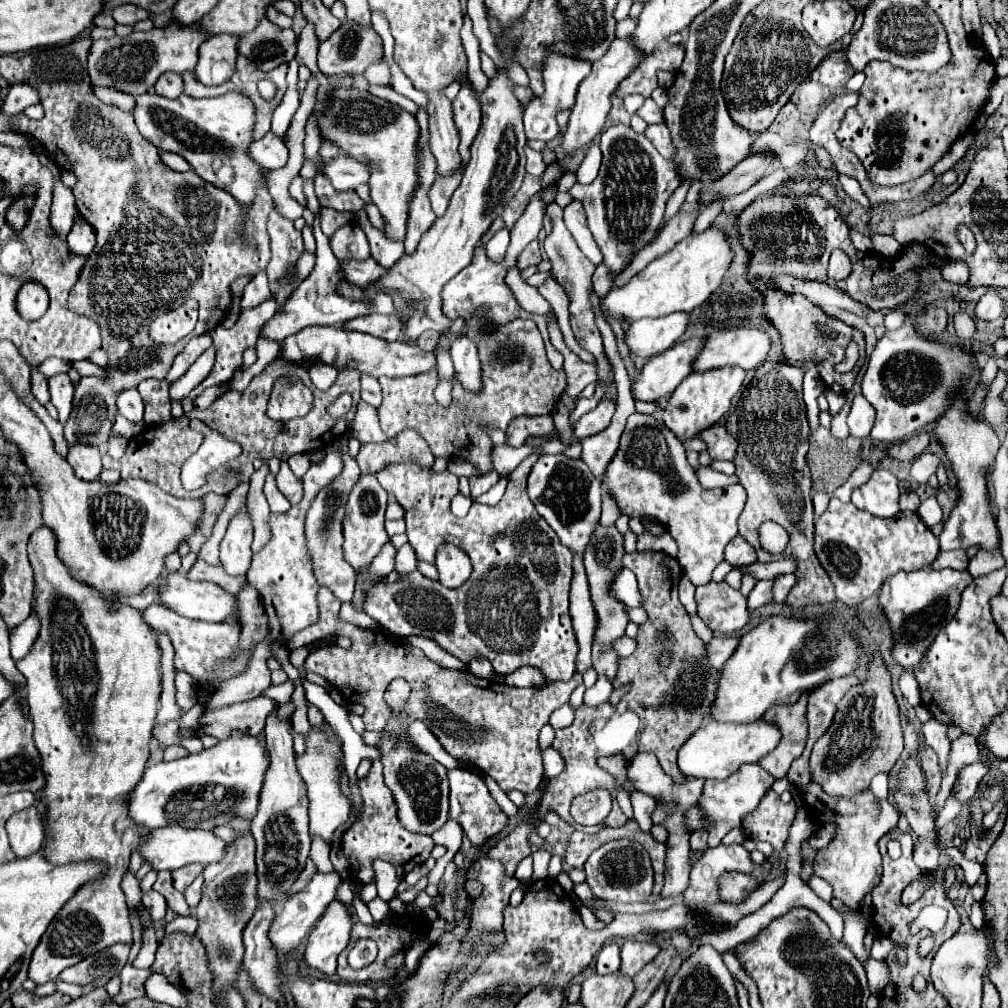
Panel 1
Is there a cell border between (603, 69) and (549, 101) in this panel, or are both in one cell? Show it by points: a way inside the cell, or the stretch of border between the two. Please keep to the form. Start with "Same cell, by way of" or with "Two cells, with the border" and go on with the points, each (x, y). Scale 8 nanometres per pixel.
Two cells, with the border (570, 109), (576, 103), (579, 85), (592, 71), (592, 62)

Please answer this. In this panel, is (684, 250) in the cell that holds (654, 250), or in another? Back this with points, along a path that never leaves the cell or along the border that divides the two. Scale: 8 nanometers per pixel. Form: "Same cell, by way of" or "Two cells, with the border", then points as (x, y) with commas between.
Two cells, with the border (612, 288), (624, 287), (653, 259), (670, 251), (679, 241), (682, 241), (693, 232)

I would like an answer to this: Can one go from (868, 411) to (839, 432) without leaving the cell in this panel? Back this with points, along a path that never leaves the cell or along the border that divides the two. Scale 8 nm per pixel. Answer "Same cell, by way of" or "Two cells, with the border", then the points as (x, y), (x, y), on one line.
Two cells, with the border (850, 436), (850, 431), (847, 425), (847, 419), (848, 414), (850, 413), (852, 402)

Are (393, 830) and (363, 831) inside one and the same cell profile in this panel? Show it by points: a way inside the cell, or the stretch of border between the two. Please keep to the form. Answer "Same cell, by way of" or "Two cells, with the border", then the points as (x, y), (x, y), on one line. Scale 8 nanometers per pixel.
Same cell, by way of (371, 831)

